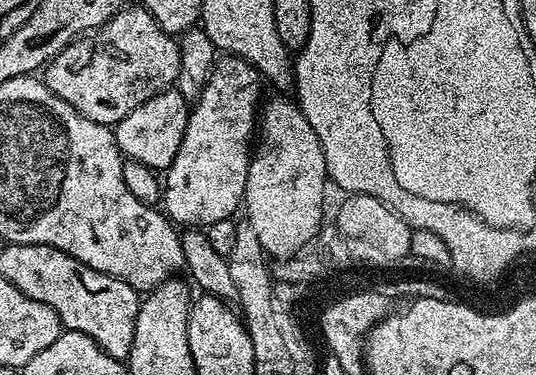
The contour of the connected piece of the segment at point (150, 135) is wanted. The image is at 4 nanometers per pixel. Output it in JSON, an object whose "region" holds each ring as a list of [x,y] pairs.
{"region":[[[176,88],[164,89],[158,95],[146,99],[142,107],[134,107],[126,119],[119,121],[115,127],[116,142],[121,154],[127,159],[138,159],[146,167],[157,171],[166,171],[182,147],[182,135],[186,135],[186,123],[190,112],[190,102]]]}

